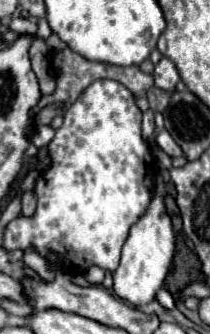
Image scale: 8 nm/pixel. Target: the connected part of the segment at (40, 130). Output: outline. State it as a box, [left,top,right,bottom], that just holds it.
[33,126,55,148]

